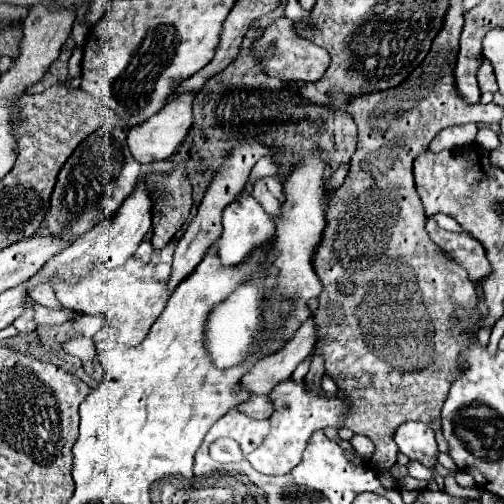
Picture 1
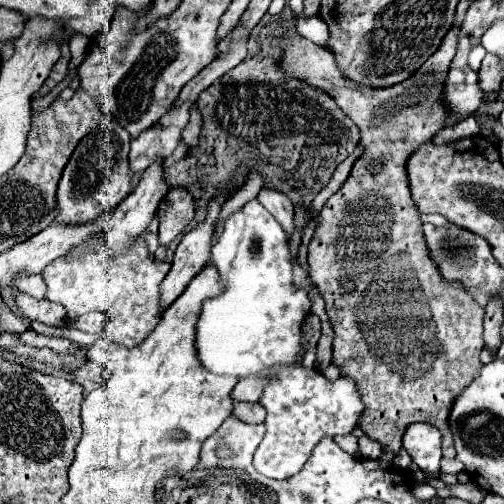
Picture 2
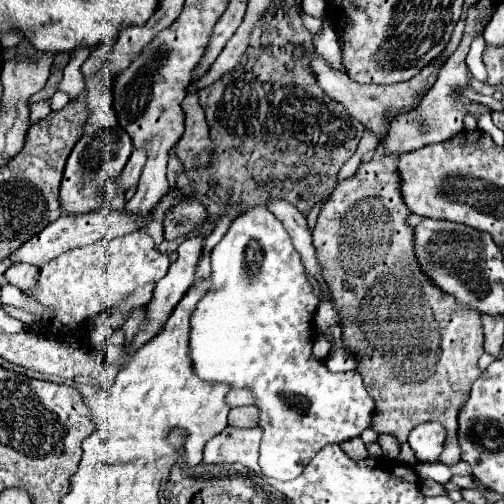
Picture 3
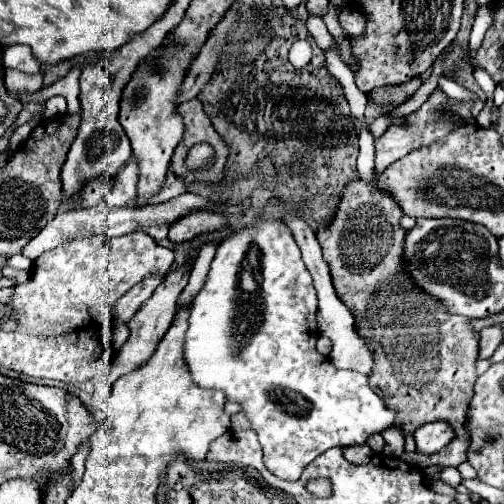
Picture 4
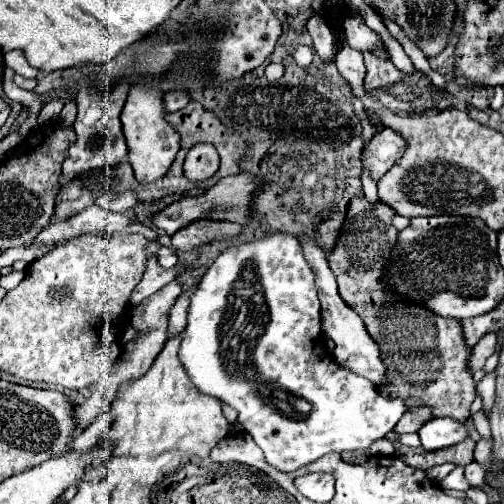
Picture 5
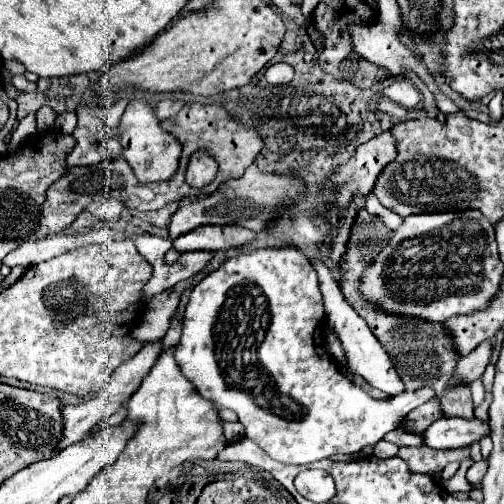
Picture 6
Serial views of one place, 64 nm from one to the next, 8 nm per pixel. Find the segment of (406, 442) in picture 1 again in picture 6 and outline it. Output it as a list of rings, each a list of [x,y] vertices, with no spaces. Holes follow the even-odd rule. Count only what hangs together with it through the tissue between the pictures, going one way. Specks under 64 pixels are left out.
[[[440,418],[424,432],[426,446],[440,450],[466,448],[480,442],[484,436],[490,436],[490,424],[478,418]]]

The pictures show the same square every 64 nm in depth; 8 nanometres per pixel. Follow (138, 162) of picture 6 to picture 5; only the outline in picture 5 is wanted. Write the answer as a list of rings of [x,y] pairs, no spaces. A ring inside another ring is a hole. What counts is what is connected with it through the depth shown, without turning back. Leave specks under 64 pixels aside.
[[[132,86],[126,106],[122,110],[122,132],[128,146],[128,162],[134,168],[134,176],[140,184],[154,182],[162,178],[180,150],[180,134],[164,120],[164,102],[160,98],[160,90],[152,86]]]

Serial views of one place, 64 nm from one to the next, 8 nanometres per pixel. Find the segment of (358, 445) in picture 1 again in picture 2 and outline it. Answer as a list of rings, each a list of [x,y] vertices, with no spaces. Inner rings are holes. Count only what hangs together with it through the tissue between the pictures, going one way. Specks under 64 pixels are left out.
[[[362,436],[362,438],[360,438],[360,454],[362,454],[364,458],[376,460],[376,458],[380,458],[380,454],[382,454],[382,446],[376,444],[376,440],[372,440],[372,438],[368,438],[368,436]]]

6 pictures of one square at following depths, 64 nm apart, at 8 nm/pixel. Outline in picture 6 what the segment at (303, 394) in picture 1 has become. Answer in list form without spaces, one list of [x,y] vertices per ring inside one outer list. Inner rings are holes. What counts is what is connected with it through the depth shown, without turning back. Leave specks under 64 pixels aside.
[[[268,248],[224,260],[218,270],[192,288],[174,356],[182,374],[206,400],[212,400],[218,408],[234,410],[246,428],[246,436],[284,464],[310,464],[334,454],[356,454],[364,446],[380,442],[384,434],[398,428],[400,418],[436,396],[426,386],[388,402],[370,398],[330,360],[322,336],[324,300],[314,266],[296,248]]]

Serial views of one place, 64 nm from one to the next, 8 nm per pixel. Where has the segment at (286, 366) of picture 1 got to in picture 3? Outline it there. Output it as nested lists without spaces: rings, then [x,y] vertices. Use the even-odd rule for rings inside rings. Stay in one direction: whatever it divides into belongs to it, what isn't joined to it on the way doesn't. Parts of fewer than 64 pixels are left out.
[[[238,388],[238,390],[230,390],[230,392],[228,392],[226,403],[231,409],[239,406],[253,405],[254,397],[250,390],[246,390],[246,388]]]

